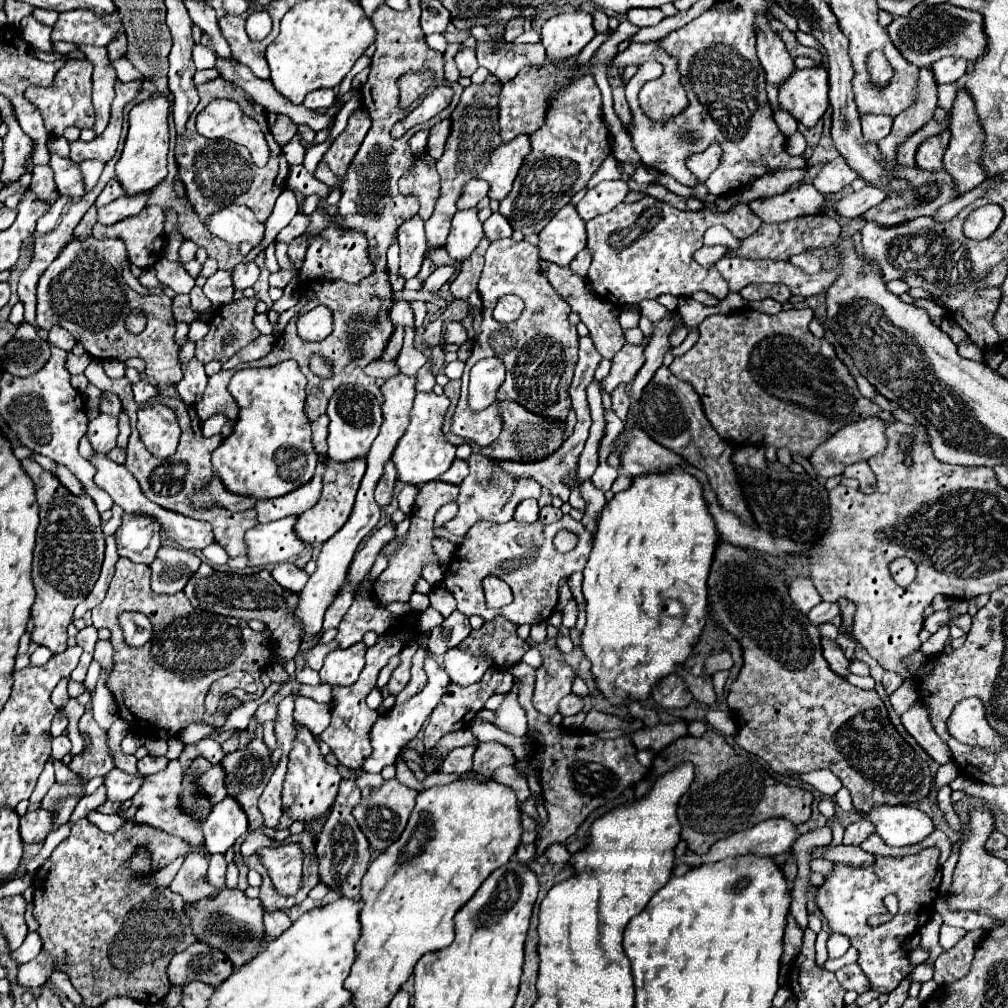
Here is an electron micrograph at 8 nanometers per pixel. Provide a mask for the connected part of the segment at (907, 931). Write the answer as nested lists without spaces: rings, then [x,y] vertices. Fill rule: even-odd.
[[[929,847],[915,857],[875,857],[873,865],[851,867],[845,863],[835,863],[831,875],[817,889],[815,901],[825,915],[831,931],[843,933],[851,939],[851,945],[859,951],[859,967],[869,979],[871,991],[887,993],[893,991],[911,973],[913,965],[905,949],[905,941],[919,933],[919,929],[931,919],[931,905],[939,895],[941,865],[939,849]],[[885,895],[897,895],[899,913],[881,927],[869,927],[867,917],[879,913],[877,905],[883,905]]]

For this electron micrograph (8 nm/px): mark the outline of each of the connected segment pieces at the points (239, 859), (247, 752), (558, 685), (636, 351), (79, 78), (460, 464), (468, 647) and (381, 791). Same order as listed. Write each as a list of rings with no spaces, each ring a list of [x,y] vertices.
[[[243,836],[237,839],[235,844],[233,845],[233,850],[234,850],[234,862],[236,863],[238,870],[239,870],[239,889],[241,891],[245,891],[249,885],[247,885],[247,873],[249,871],[248,867],[246,866],[243,856],[240,853],[240,847],[241,844],[243,843]]]
[[[255,737],[251,743],[247,743],[245,747],[239,747],[235,753],[229,753],[221,759],[221,767],[225,771],[225,789],[227,789],[227,795],[233,797],[239,807],[245,811],[247,815],[247,821],[249,821],[248,832],[263,830],[265,825],[261,821],[261,815],[259,815],[259,809],[257,809],[257,799],[259,795],[263,793],[263,787],[269,783],[273,771],[275,771],[275,765],[271,763],[271,751],[269,747],[265,745],[265,741],[261,737]]]
[[[545,657],[543,665],[537,669],[533,707],[539,713],[555,715],[559,701],[571,693],[575,671],[559,659]]]
[[[645,337],[641,345],[633,345],[633,343],[623,345],[623,349],[613,359],[613,367],[611,367],[609,377],[603,381],[603,389],[607,393],[611,393],[617,385],[631,383],[635,379],[635,375],[639,373],[639,369],[645,363],[643,349],[647,347],[647,343],[649,343],[649,337]]]
[[[71,59],[57,73],[55,83],[51,87],[29,87],[25,91],[25,97],[41,111],[45,129],[51,135],[63,135],[65,127],[69,127],[69,125],[75,125],[79,129],[93,129],[95,111],[91,105],[91,73],[93,73],[91,61]]]
[[[455,459],[455,463],[441,475],[445,483],[453,483],[453,485],[459,485],[465,477],[467,477],[467,461],[461,459]]]
[[[503,615],[495,617],[481,625],[481,629],[473,629],[469,637],[459,645],[463,651],[471,651],[473,655],[489,655],[499,669],[509,669],[519,663],[523,653],[529,649],[527,641],[517,637],[517,625],[513,625]]]
[[[391,779],[391,781],[385,781],[379,789],[373,789],[369,797],[359,801],[359,805],[353,809],[353,817],[359,823],[361,831],[365,833],[365,837],[373,849],[383,851],[399,839],[399,835],[403,833],[407,819],[413,811],[415,797],[417,797],[417,791],[401,785],[397,779]]]

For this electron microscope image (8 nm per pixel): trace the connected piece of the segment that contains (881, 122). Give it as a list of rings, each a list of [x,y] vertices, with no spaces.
[[[873,113],[861,115],[863,135],[871,143],[879,143],[885,135],[889,135],[891,123],[893,123],[893,117],[889,117],[889,115],[873,115]]]

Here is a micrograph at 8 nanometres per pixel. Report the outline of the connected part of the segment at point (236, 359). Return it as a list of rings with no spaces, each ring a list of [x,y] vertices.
[[[259,335],[255,341],[251,341],[247,347],[243,347],[239,353],[235,353],[231,359],[227,359],[223,363],[223,371],[235,367],[237,363],[247,363],[247,361],[255,361],[255,359],[265,357],[271,351],[273,341],[275,341],[273,335]]]

